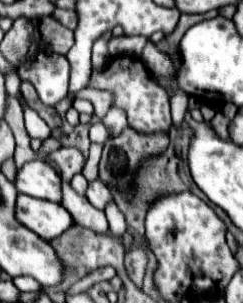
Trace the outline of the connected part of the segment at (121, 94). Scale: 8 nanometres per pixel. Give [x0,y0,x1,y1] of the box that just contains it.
[89,57,171,133]

